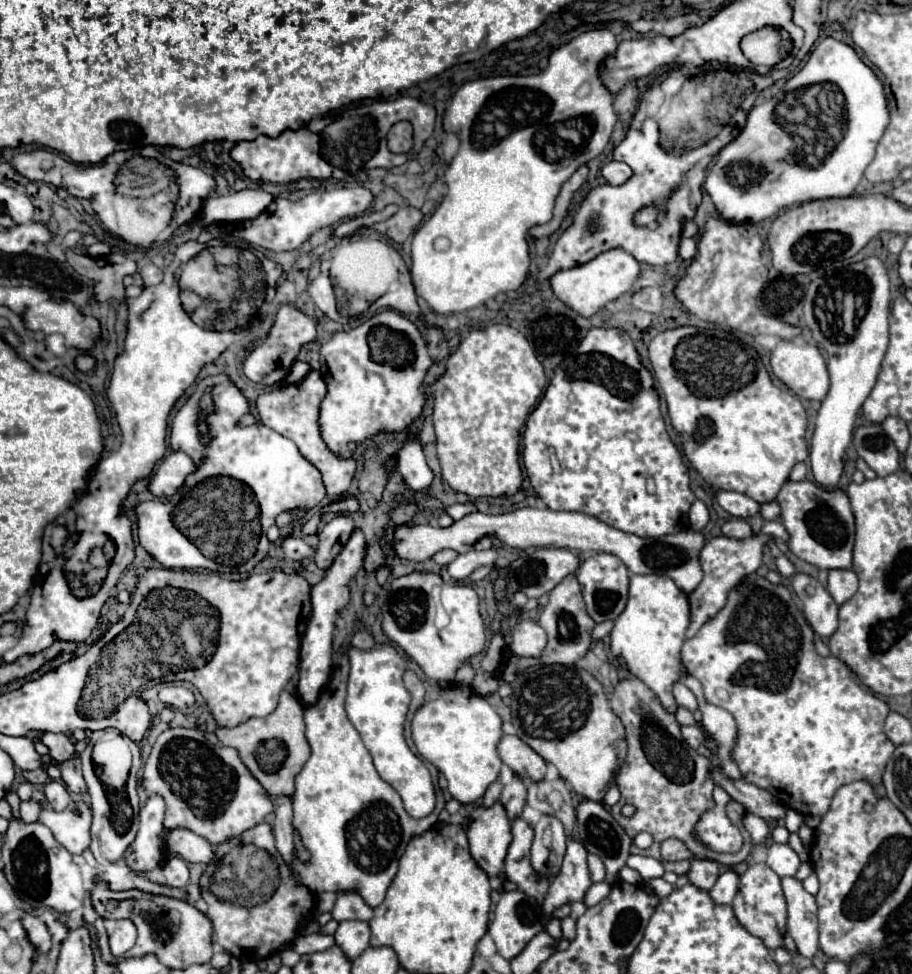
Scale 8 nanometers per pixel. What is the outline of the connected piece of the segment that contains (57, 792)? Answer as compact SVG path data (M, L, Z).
M50 780L50 782L46 782L44 796L46 796L48 804L54 810L64 810L72 802L72 798L70 798L70 794L68 794L68 790L66 790L66 786L64 786L62 780Z

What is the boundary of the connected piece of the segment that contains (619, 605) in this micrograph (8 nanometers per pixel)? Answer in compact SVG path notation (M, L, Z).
M614 554L590 556L576 570L576 578L582 588L586 612L596 624L602 624L606 620L614 622L622 614L626 600L628 600L628 568L624 566L624 562L620 558L616 558Z

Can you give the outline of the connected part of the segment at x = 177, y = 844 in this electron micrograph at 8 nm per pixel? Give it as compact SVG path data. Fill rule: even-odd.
M180 826L172 828L168 838L170 838L170 840L166 840L168 848L174 854L180 854L188 862L204 862L204 864L208 864L210 858L214 856L210 842L206 838L194 834L188 828L180 828Z

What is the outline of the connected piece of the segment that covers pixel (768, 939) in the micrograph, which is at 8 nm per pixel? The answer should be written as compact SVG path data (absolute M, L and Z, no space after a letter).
M754 864L740 876L740 890L732 902L738 922L754 936L762 938L764 944L774 950L782 946L782 936L786 934L786 898L782 892L780 876L774 874L766 864Z

